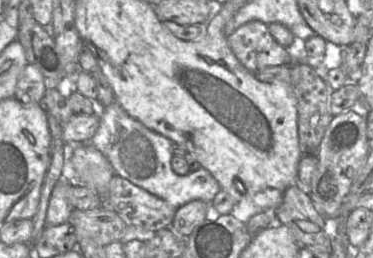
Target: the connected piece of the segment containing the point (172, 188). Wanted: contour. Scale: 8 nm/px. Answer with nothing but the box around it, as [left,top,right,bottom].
[90,101,221,209]

